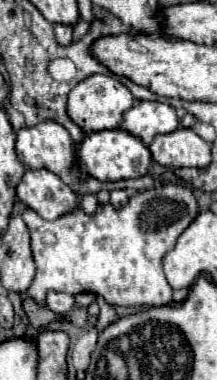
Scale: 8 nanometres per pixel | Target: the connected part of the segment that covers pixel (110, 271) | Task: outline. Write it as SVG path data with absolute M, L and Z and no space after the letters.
M169 183L137 193L121 209L103 205L97 209L95 215L85 215L81 209L77 209L55 221L45 221L33 209L25 209L21 217L31 231L31 249L33 259L37 263L37 275L25 295L33 297L39 305L45 305L47 291L63 291L69 295L95 293L101 295L109 305L119 307L135 307L135 305L159 307L169 305L173 293L163 273L163 257L173 249L177 237L189 227L193 217L197 217L197 201L187 185Z

